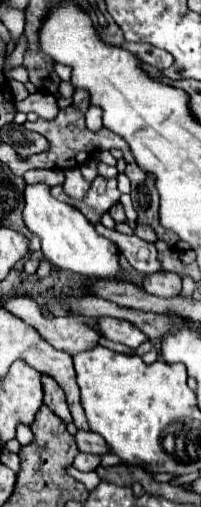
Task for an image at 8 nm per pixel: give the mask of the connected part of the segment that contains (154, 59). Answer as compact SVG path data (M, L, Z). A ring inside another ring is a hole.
M123 42L121 48L129 50L131 54L135 54L141 62L149 64L149 66L155 66L159 70L163 68L169 68L173 64L173 56L169 52L161 52L153 46L145 46L145 44L133 44L133 42Z

